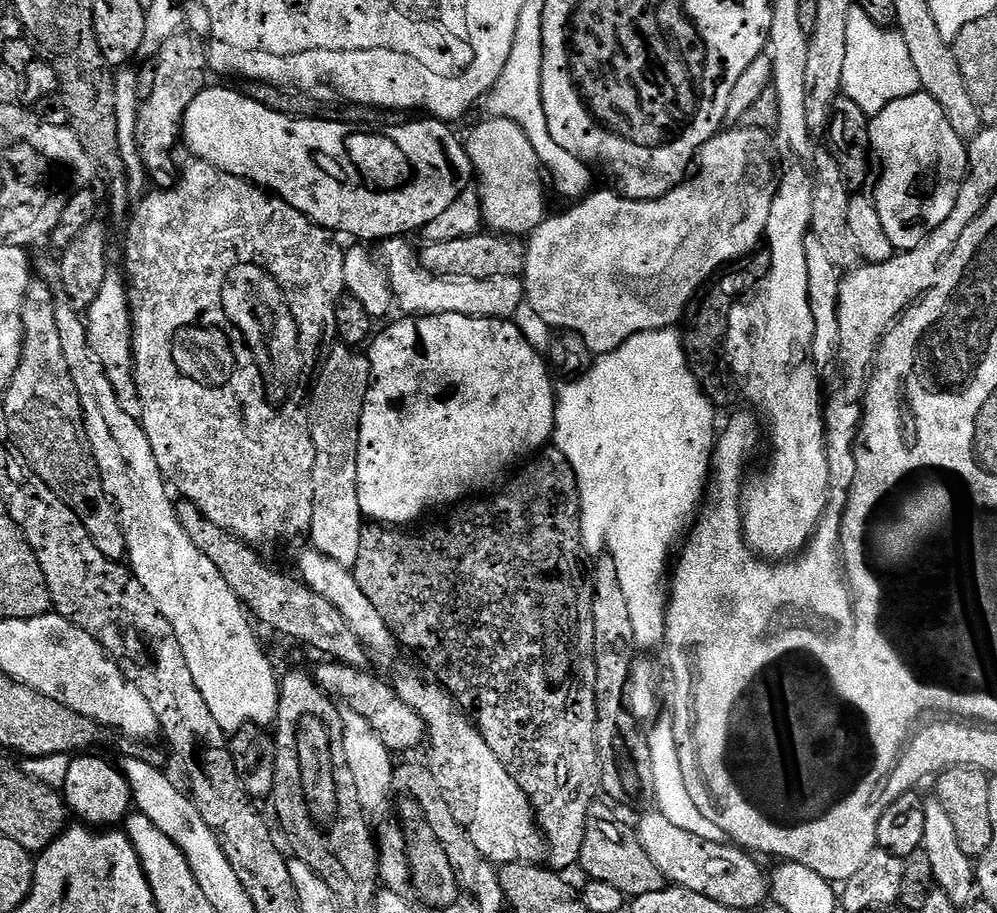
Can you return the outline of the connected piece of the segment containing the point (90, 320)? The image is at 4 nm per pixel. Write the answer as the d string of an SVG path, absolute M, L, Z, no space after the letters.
M110 278L102 282L102 290L98 290L98 298L94 298L94 302L86 310L86 323L88 344L102 362L106 370L106 378L110 378L110 386L114 388L114 394L122 410L126 410L126 414L131 416L143 417L144 411L142 402L138 398L132 363L132 312L128 309L126 284L123 279Z

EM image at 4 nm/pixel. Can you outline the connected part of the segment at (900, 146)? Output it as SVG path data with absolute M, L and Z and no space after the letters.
M921 90L890 102L890 106L871 117L868 139L871 151L880 155L884 167L874 191L882 230L886 230L893 249L919 248L954 210L958 190L968 175L965 137L954 134L942 106Z

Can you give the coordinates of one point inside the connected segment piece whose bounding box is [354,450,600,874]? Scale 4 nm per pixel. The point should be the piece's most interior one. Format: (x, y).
(494, 601)

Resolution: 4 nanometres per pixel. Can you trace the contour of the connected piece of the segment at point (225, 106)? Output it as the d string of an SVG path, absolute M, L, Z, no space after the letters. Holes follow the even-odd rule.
M205 87L203 92L198 94L198 98L194 98L194 102L190 102L190 106L184 115L182 125L182 140L195 155L197 161L204 160L210 166L214 166L223 172L229 172L235 176L241 176L243 180L251 180L254 184L259 184L261 188L277 195L280 199L285 200L290 206L294 206L294 210L298 210L303 216L308 216L316 224L331 230L333 233L349 232L352 236L357 236L357 241L368 242L364 240L376 240L375 242L383 242L393 238L404 238L409 234L407 232L419 233L428 223L434 221L438 214L443 214L449 209L450 204L460 196L460 192L464 188L469 187L470 181L473 179L472 163L468 157L468 149L460 140L451 132L449 125L443 120L435 118L420 118L424 120L416 120L413 124L400 124L397 128L380 128L376 132L353 132L347 122L330 122L320 120L306 120L298 117L290 117L286 114L276 113L274 110L267 109L266 106L260 105L256 101L252 101L250 97L245 96L243 91L232 88L212 88ZM340 146L347 151L340 152Z

